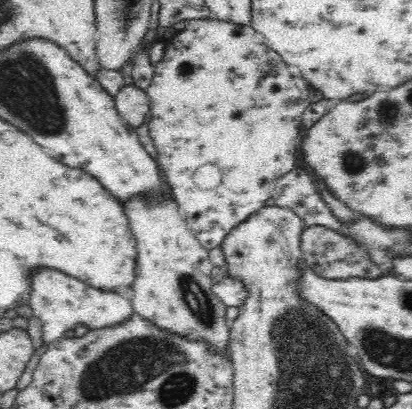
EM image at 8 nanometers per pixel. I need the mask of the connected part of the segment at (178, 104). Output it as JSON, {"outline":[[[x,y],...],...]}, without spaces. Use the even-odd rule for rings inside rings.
{"outline":[[[198,18],[184,22],[184,30],[176,32],[176,36],[170,40],[170,44],[166,44],[162,60],[156,62],[152,82],[150,82],[150,86],[146,88],[145,92],[150,99],[150,114],[152,114],[152,118],[146,120],[148,134],[154,142],[154,146],[156,146],[156,152],[160,152],[158,154],[160,160],[157,160],[157,165],[164,172],[165,182],[168,182],[168,186],[170,186],[170,192],[174,196],[176,207],[182,213],[188,230],[195,235],[195,239],[204,248],[221,248],[223,238],[229,230],[246,221],[252,213],[266,205],[266,200],[270,197],[274,198],[274,194],[279,192],[280,189],[276,182],[279,176],[298,166],[298,160],[294,160],[294,136],[298,136],[298,128],[302,126],[298,118],[304,112],[304,108],[310,106],[316,100],[316,96],[310,92],[312,86],[306,84],[307,80],[302,78],[300,74],[298,69],[294,66],[287,66],[277,52],[268,48],[259,39],[258,33],[251,25],[231,23],[218,18]]]}

